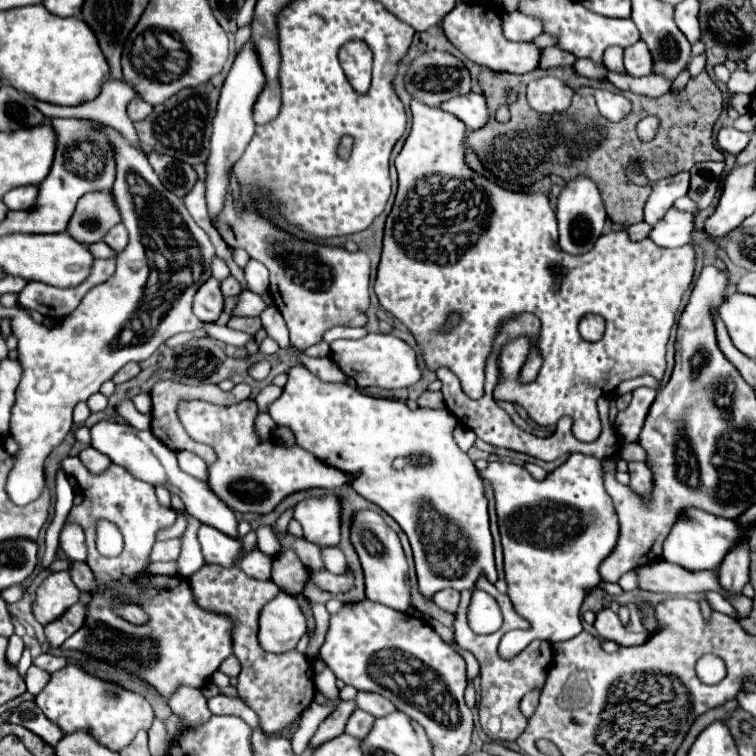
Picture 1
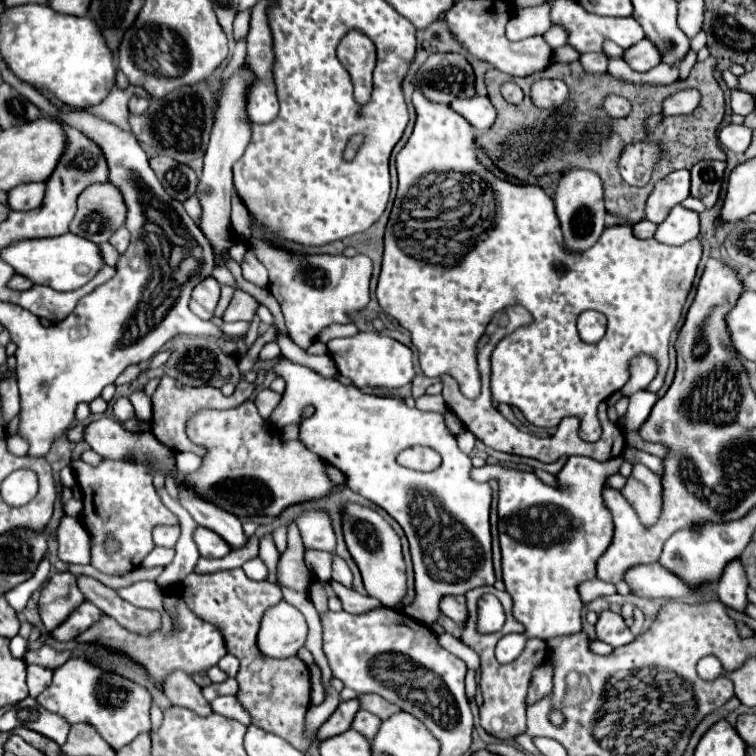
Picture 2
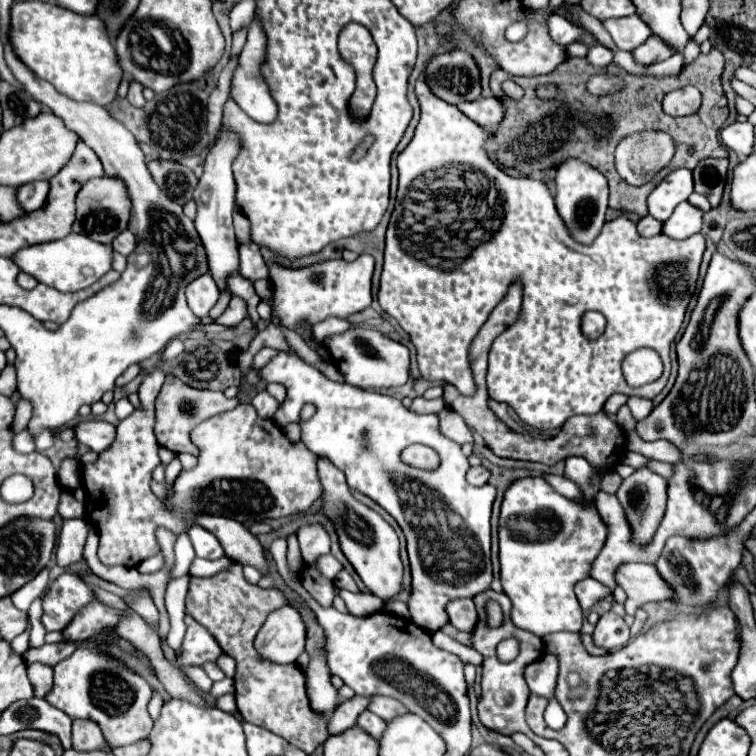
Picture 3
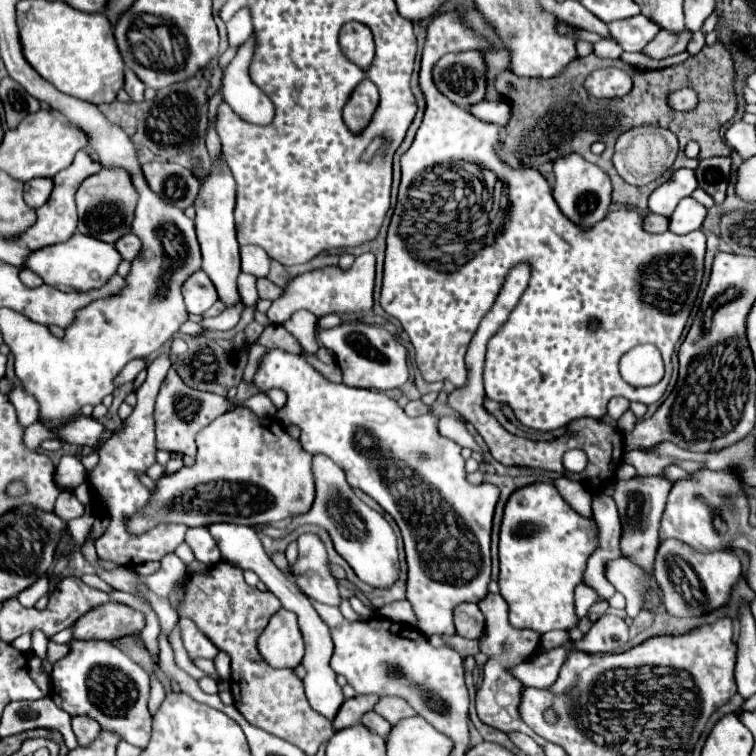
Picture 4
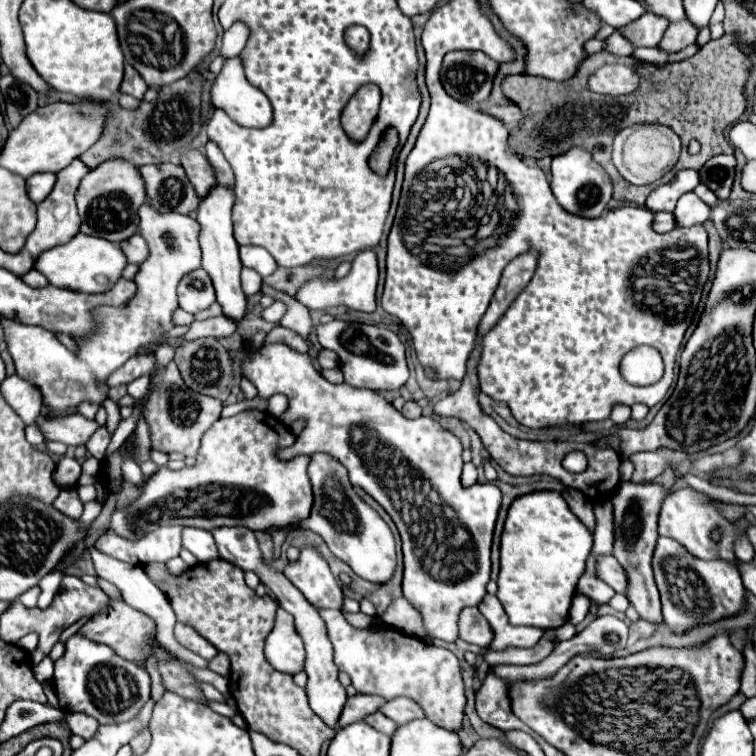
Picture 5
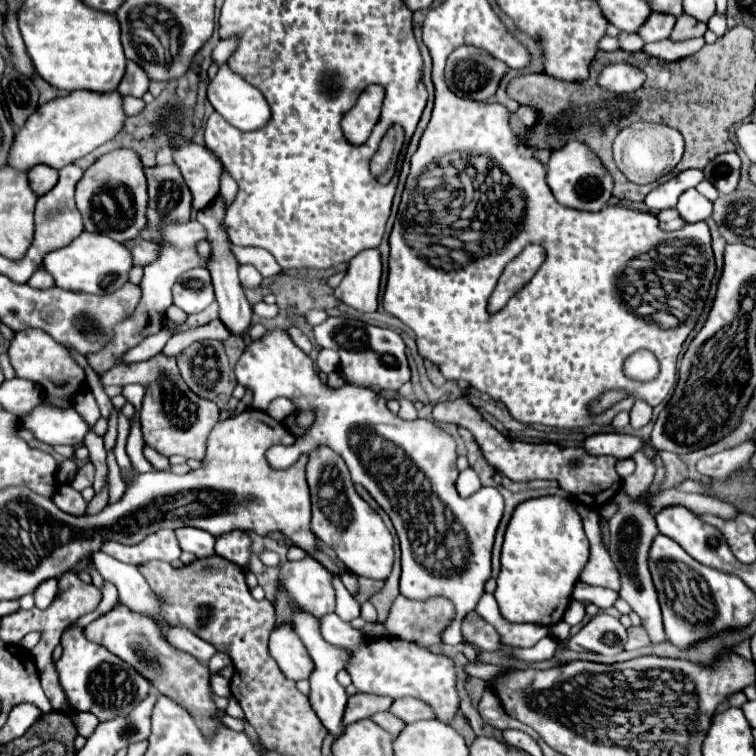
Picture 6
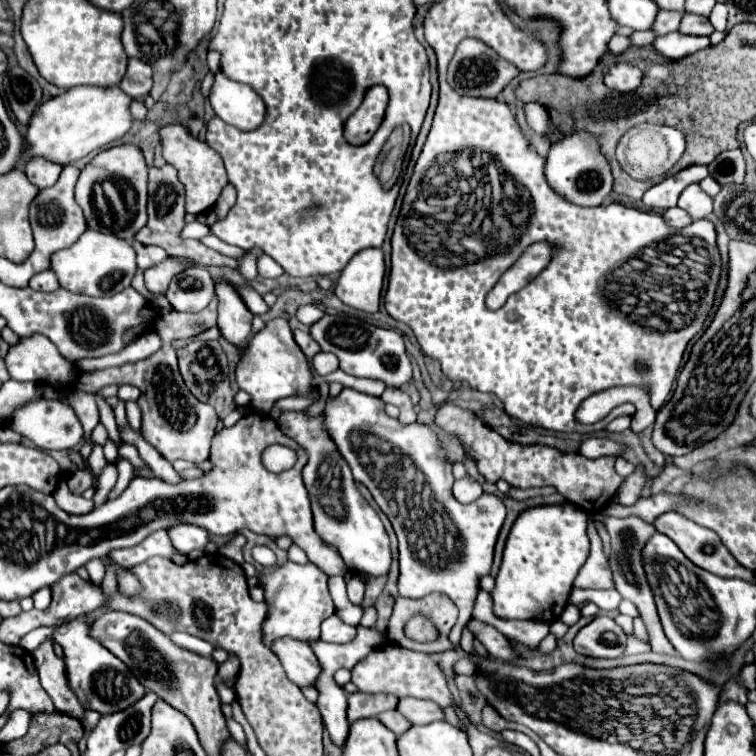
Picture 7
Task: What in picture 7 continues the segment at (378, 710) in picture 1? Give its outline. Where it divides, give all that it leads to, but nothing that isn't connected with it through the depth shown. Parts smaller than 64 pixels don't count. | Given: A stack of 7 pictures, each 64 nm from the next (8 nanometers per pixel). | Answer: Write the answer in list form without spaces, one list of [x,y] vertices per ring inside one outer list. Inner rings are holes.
[[[400,698],[396,710],[410,722],[410,724],[428,724],[434,720],[442,720],[444,712],[430,700],[416,700],[416,698]]]

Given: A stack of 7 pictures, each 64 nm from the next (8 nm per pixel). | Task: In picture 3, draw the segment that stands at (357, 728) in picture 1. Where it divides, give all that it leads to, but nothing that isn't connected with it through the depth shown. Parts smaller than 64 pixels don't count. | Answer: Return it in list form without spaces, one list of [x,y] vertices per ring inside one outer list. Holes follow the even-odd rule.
[[[364,710],[364,714],[360,714],[358,716],[358,722],[356,722],[364,732],[368,732],[372,738],[380,738],[380,734],[384,732],[384,726],[386,726],[386,722],[380,718],[380,716],[376,716],[376,714],[372,714],[372,712],[368,712],[368,710]]]

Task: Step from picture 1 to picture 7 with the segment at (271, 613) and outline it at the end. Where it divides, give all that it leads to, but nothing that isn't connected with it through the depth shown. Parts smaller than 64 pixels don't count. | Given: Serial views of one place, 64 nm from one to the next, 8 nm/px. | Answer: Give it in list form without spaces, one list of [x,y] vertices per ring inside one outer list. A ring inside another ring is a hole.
[[[284,636],[284,638],[278,638],[272,642],[272,652],[280,658],[280,664],[286,672],[286,676],[296,686],[314,684],[316,674],[320,674],[320,664],[316,662],[316,656],[304,642]]]

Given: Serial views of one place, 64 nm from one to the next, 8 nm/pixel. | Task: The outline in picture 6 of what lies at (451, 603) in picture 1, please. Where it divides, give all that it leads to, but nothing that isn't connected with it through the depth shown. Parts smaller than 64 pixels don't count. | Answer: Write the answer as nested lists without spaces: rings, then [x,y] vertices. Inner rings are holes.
[[[474,610],[468,612],[466,618],[462,620],[462,636],[464,636],[464,642],[474,644],[480,650],[488,650],[488,652],[500,650],[500,636]]]

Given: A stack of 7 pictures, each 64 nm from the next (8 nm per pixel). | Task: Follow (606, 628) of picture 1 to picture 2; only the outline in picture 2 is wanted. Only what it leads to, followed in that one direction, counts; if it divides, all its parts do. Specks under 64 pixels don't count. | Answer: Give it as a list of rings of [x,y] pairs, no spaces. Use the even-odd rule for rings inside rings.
[[[604,610],[596,622],[596,638],[618,648],[618,646],[630,644],[636,636],[628,630],[628,626],[624,624],[624,618],[620,614],[616,614],[612,610]]]

